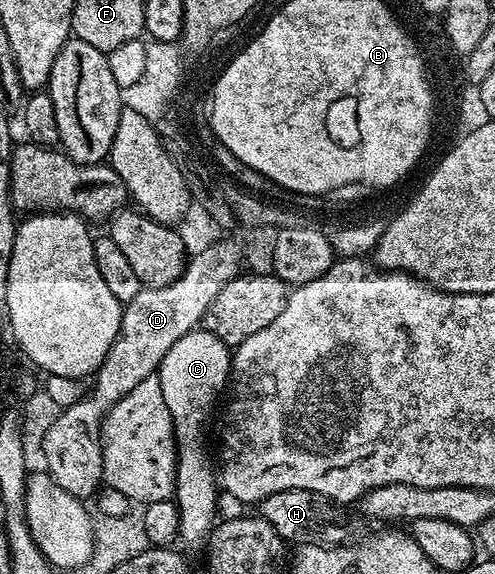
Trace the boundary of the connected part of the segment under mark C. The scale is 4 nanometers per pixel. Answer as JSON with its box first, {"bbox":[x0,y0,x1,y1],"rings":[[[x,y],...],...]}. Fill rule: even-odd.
{"bbox":[156,329,232,544],"rings":[[[205,329],[189,331],[184,337],[180,337],[164,353],[164,361],[156,372],[160,381],[161,392],[164,393],[165,404],[171,413],[171,421],[174,426],[175,445],[178,448],[178,469],[175,473],[176,502],[180,513],[179,536],[190,543],[205,544],[210,538],[211,531],[216,526],[218,512],[218,499],[220,487],[216,482],[216,471],[210,468],[210,455],[205,451],[206,447],[206,422],[214,411],[214,402],[218,394],[227,390],[230,382],[230,365],[232,362],[231,348],[227,347],[220,337],[216,337]]]}

